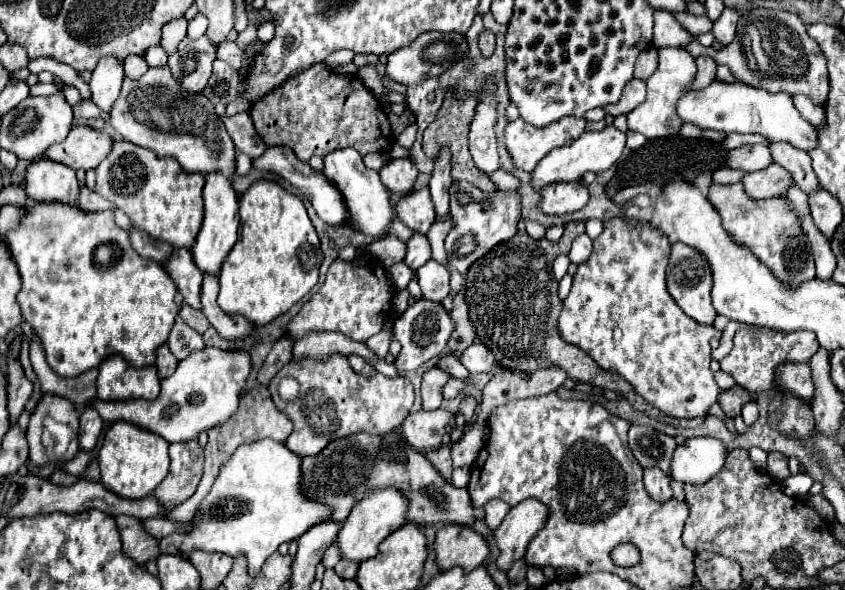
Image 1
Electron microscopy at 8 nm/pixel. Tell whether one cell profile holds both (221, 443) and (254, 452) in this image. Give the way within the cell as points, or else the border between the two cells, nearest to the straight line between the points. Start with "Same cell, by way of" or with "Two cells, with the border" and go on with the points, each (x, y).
Two cells, with the border (193, 518), (201, 501), (211, 490), (221, 465), (225, 464), (225, 461), (241, 445), (254, 443), (266, 438), (271, 438), (285, 444)

